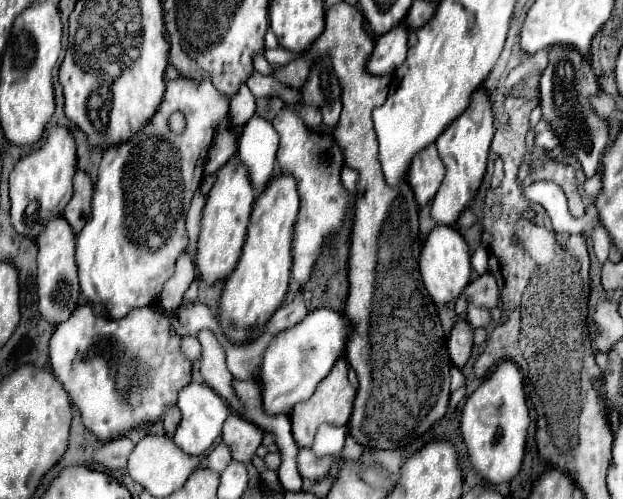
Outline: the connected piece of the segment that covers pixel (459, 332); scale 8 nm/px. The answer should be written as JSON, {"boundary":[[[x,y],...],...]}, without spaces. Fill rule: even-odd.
{"boundary":[[[459,320],[449,336],[449,354],[455,366],[465,366],[473,348],[473,326],[467,320]]]}

